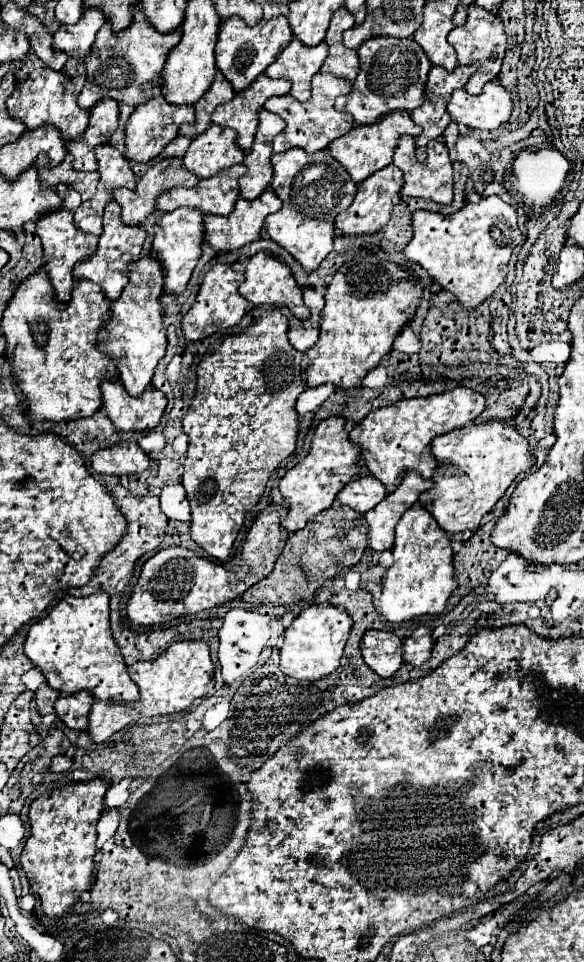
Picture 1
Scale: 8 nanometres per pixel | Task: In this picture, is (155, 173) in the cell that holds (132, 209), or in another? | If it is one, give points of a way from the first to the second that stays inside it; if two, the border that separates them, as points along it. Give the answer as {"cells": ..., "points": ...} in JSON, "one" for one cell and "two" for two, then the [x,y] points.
{"cells":"one","points":[[148,193]]}

